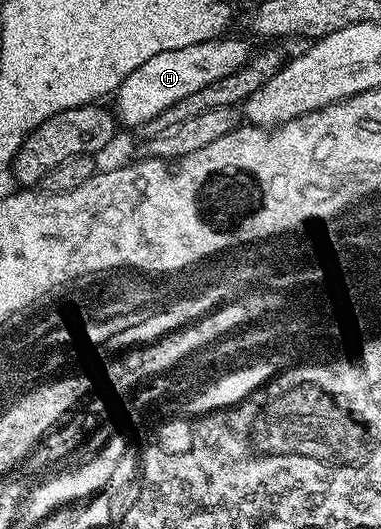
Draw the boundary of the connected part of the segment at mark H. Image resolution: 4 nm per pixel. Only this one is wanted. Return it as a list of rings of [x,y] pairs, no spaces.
[[[220,37],[210,39],[197,45],[189,45],[185,49],[169,49],[165,53],[157,53],[145,61],[145,65],[137,65],[129,77],[114,92],[114,114],[118,122],[127,127],[142,128],[143,124],[153,121],[165,109],[177,105],[177,101],[185,101],[189,93],[197,93],[197,89],[205,89],[205,85],[213,85],[213,81],[229,77],[240,71],[251,58],[252,48],[247,48],[243,39],[227,39]]]

